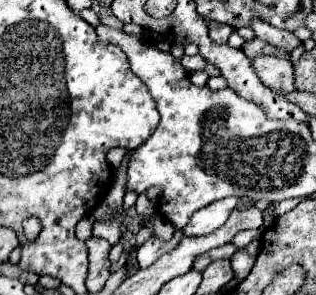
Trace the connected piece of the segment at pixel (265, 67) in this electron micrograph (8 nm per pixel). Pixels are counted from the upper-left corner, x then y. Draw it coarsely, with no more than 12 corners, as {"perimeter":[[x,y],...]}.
{"perimeter":[[256,56],[252,64],[268,88],[298,90],[290,60]]}

